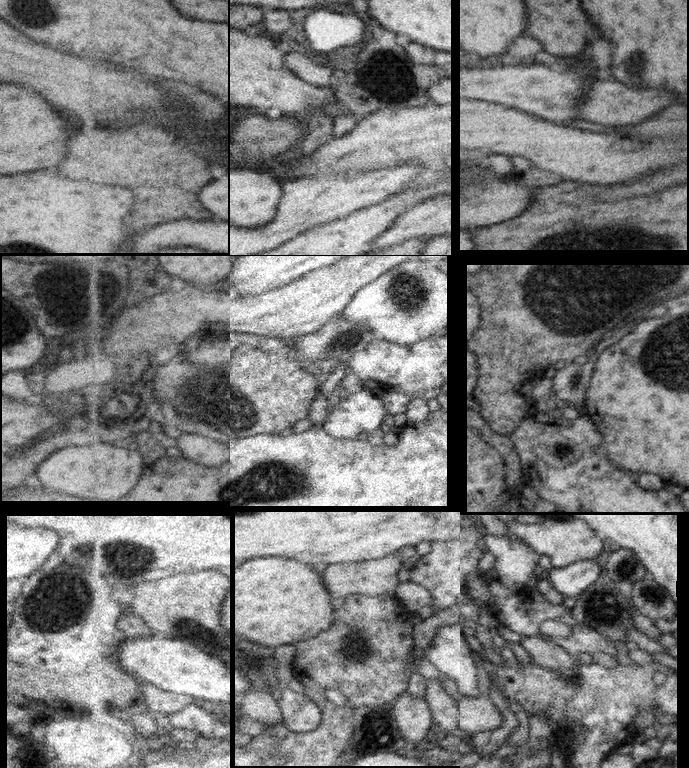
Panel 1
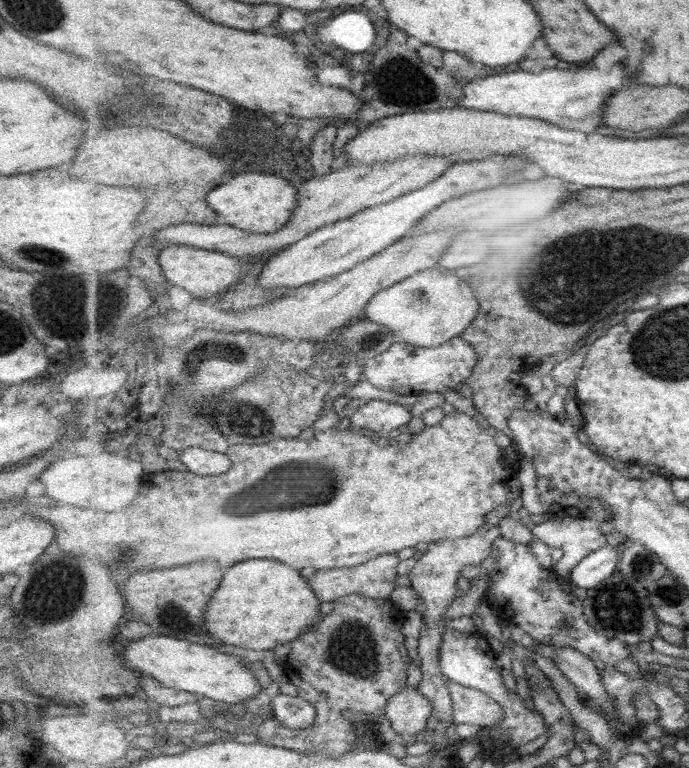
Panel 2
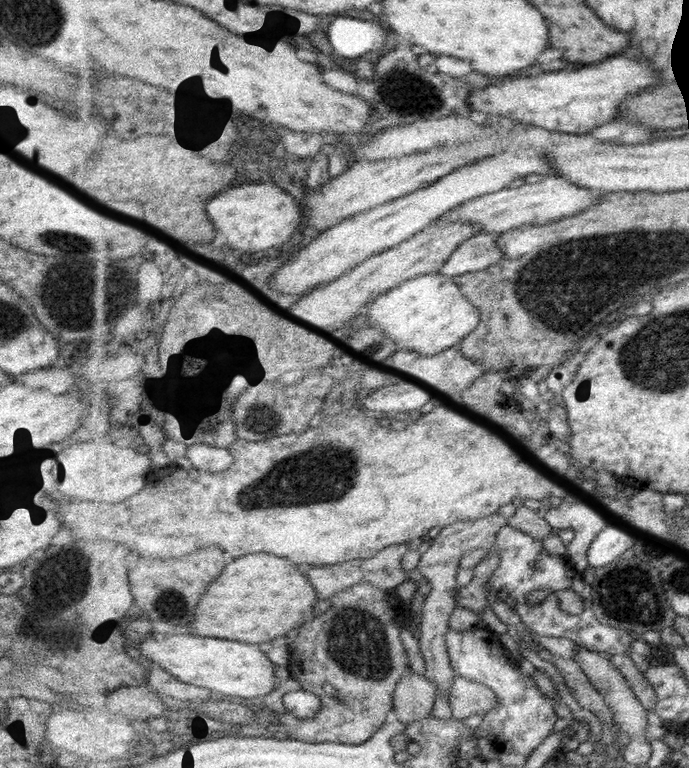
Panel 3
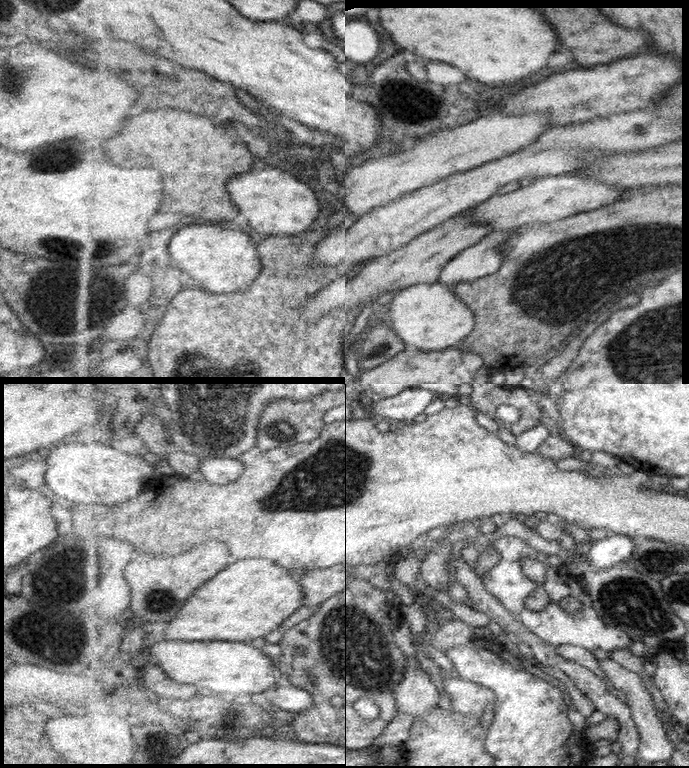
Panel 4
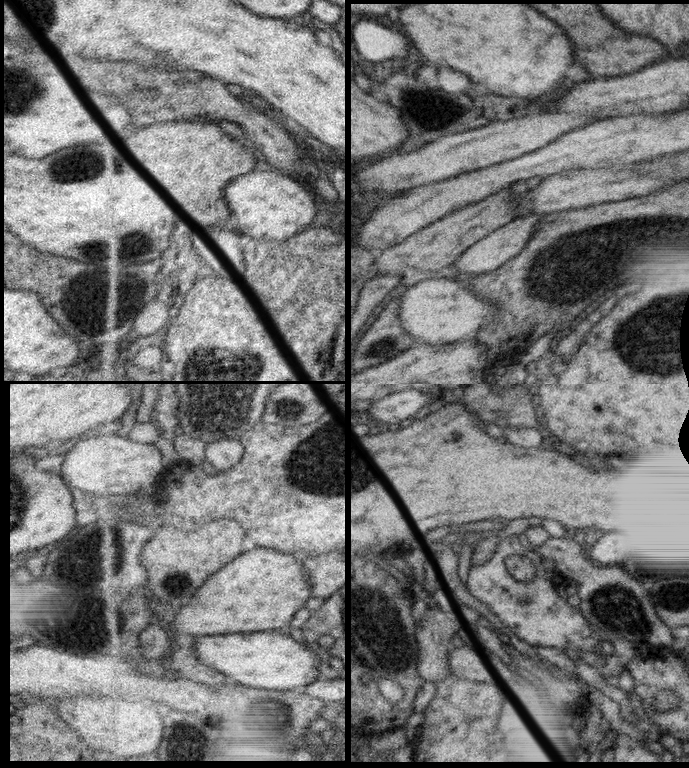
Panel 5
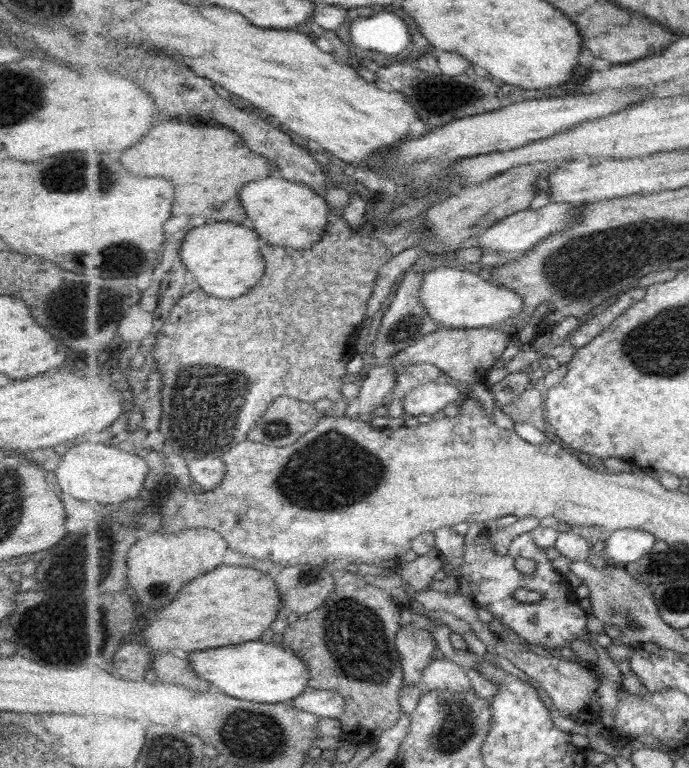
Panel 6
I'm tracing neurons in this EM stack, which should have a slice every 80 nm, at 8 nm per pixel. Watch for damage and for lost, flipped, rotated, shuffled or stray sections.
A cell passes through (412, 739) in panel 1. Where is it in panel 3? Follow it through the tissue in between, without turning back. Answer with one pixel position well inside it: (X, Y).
(416, 697)

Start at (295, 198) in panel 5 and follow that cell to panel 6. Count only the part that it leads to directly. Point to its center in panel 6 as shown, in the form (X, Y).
(287, 213)

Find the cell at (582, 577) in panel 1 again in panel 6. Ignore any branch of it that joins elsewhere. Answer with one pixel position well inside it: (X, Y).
(627, 546)

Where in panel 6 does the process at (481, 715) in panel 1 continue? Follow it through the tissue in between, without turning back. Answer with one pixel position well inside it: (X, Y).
(442, 675)

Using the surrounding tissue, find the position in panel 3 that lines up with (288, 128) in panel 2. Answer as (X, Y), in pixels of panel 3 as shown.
(284, 135)

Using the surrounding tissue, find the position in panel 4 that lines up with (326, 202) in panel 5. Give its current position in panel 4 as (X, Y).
(334, 200)

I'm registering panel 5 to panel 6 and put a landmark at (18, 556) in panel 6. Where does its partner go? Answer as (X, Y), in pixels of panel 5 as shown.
(32, 546)

